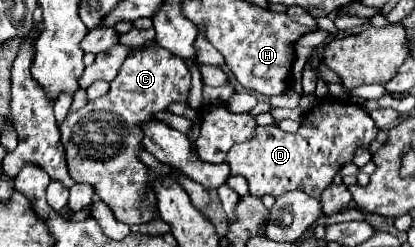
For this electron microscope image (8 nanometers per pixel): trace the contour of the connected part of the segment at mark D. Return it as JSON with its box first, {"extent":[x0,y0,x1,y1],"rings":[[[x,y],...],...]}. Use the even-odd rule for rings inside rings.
{"extent":[225,100,379,198],"rings":[[[323,100],[307,112],[297,134],[287,134],[273,126],[259,126],[255,138],[233,146],[225,162],[231,166],[231,174],[247,178],[251,194],[257,198],[265,194],[277,198],[291,190],[303,190],[319,198],[339,168],[353,160],[357,148],[369,148],[377,132],[379,128],[363,108],[337,100]]]}

